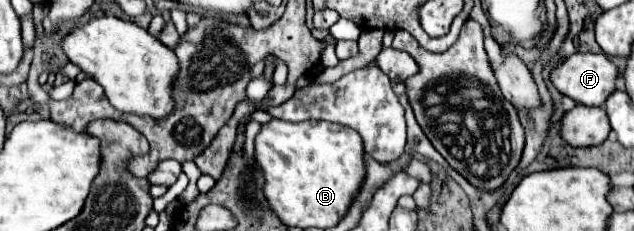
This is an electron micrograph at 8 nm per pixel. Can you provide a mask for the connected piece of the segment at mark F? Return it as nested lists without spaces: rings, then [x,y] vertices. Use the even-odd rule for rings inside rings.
[[[574,53],[574,55],[558,61],[558,65],[550,73],[550,81],[562,95],[568,95],[570,99],[574,99],[580,105],[602,107],[602,103],[606,101],[606,95],[610,95],[610,91],[614,91],[616,75],[618,75],[618,69],[606,55]]]

